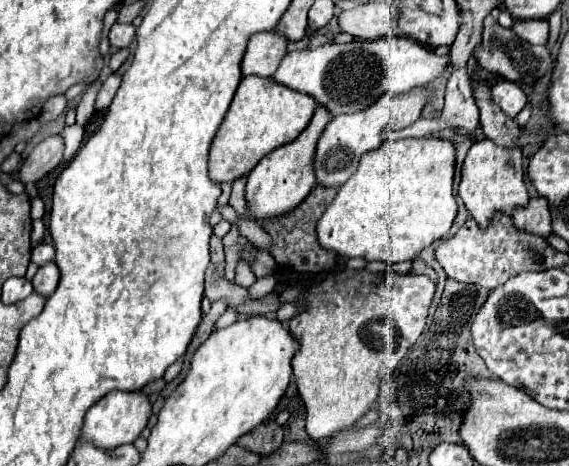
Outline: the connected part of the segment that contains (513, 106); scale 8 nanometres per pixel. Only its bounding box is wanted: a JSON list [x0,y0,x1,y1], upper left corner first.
[490,80,526,118]

